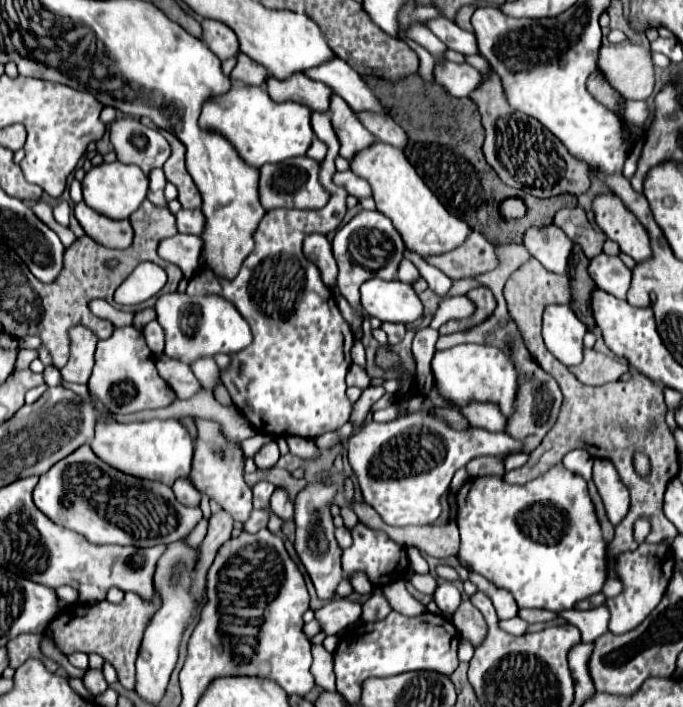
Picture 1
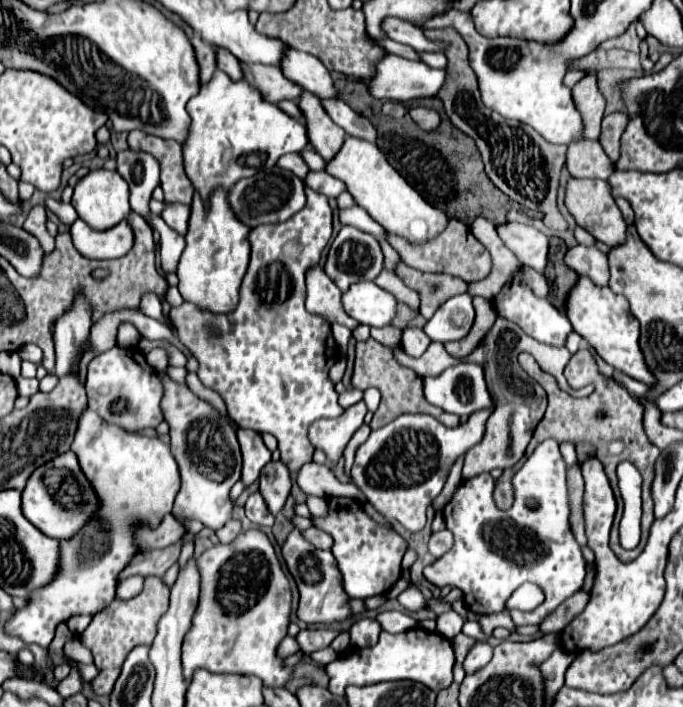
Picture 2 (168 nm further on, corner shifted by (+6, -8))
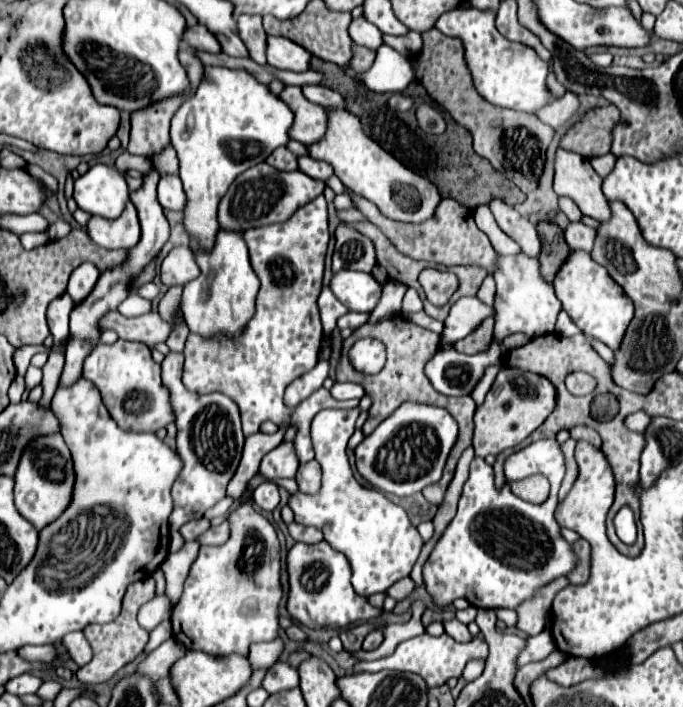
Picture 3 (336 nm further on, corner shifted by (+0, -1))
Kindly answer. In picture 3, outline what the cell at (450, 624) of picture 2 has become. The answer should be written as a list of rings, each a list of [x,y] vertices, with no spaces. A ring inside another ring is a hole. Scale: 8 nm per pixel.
[[[458,619],[444,621],[444,629],[446,629],[446,633],[448,633],[450,637],[454,637],[456,641],[462,641],[462,643],[466,643],[466,641],[470,641],[470,639],[472,639],[472,635],[470,635],[468,627],[466,627],[464,623],[460,623]]]

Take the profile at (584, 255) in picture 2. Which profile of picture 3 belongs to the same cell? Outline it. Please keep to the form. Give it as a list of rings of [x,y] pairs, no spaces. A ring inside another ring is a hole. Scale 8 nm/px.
[[[570,223],[566,229],[566,243],[572,251],[580,249],[586,253],[592,253],[594,249],[594,241],[596,241],[596,231],[586,227],[584,223]]]

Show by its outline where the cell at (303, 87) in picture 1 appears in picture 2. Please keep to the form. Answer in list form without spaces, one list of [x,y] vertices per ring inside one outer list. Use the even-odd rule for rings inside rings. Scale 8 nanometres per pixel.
[[[244,62],[240,64],[244,70],[244,80],[250,86],[258,88],[268,102],[276,104],[280,100],[298,100],[302,88],[286,80],[278,66],[248,66]]]

